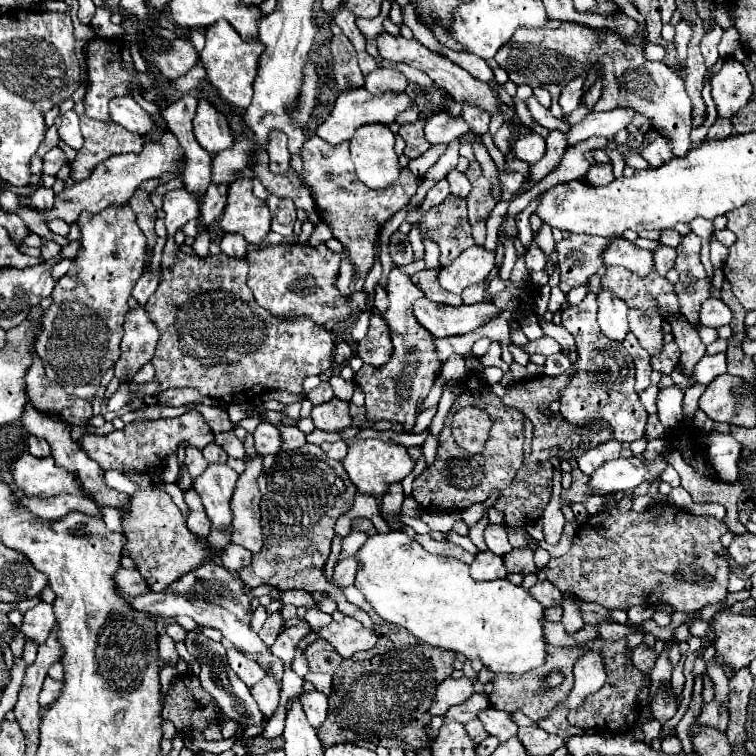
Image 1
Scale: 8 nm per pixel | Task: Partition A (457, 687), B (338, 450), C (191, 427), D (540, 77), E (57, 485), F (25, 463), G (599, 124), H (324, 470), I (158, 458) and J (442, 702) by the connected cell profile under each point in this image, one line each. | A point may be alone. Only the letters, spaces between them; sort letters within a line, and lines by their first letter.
A J
B
C I
D
E F
G
H

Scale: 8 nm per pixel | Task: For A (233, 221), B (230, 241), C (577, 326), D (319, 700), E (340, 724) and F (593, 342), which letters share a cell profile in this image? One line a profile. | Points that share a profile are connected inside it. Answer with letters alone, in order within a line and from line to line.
A
B
C F
D
E

